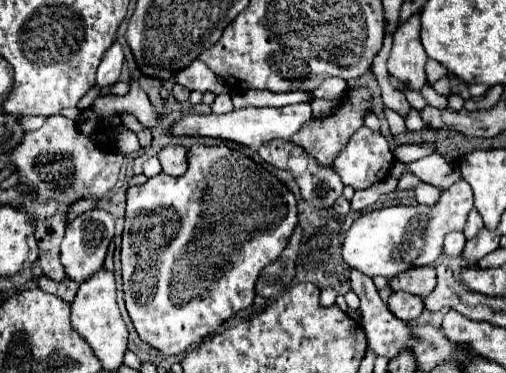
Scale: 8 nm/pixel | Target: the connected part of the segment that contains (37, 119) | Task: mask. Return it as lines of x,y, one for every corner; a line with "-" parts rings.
26,116
19,118
19,124
25,131
35,131
39,129
47,118
42,116

